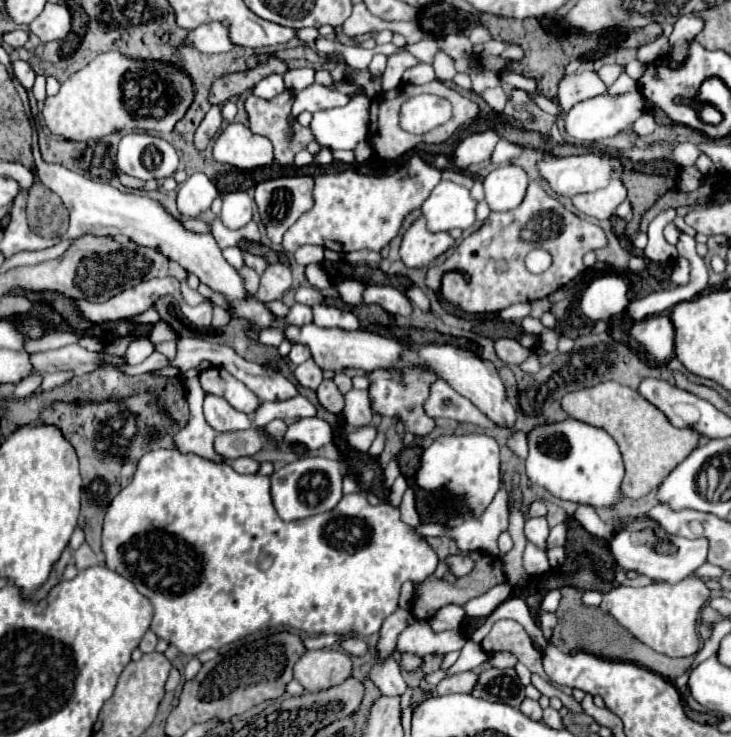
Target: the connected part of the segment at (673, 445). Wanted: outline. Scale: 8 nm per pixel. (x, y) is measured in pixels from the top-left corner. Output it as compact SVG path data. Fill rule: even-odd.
M601 382L591 388L569 392L561 400L561 408L571 418L599 426L615 438L625 462L621 486L621 494L625 498L643 498L657 490L663 478L667 478L667 474L671 474L671 470L681 464L699 442L699 434L695 430L671 426L671 422L663 418L661 410L655 410L655 406L651 406L651 402L647 402L637 390L619 382Z

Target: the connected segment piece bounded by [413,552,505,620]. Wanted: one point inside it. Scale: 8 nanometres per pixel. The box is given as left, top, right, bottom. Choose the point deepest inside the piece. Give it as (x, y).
(442, 588)

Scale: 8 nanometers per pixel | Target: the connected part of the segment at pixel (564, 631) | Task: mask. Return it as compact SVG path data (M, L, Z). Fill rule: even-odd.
M565 586L561 588L561 602L557 608L557 626L553 630L551 636L551 644L555 644L557 648L565 650L565 652L589 652L601 658L609 658L609 660L623 660L623 662L635 662L639 666L649 668L655 674L661 674L663 678L675 680L679 674L683 674L691 664L693 658L669 658L665 654L659 654L655 650L651 650L649 646L645 646L643 642L639 642L637 638L633 638L617 620L613 620L607 612L603 612L601 608L587 608L581 604L581 590L573 588L573 586Z

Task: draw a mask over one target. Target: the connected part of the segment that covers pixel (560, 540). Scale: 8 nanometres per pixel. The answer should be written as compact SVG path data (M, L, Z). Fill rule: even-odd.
M557 524L555 528L551 528L551 534L547 538L547 548L563 546L565 544L565 536L567 536L567 526L565 524Z

